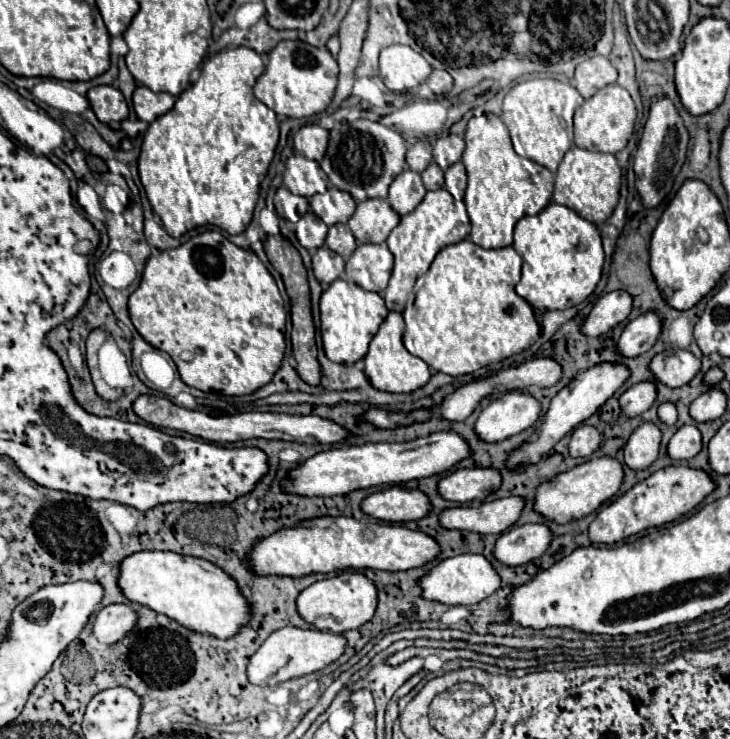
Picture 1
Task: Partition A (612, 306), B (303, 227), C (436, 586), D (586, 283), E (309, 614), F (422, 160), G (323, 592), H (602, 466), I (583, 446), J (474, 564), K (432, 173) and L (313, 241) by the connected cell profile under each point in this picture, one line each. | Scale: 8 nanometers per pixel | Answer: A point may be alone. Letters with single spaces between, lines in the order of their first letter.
A
B L
C J
D
E G
F
H
I
K

